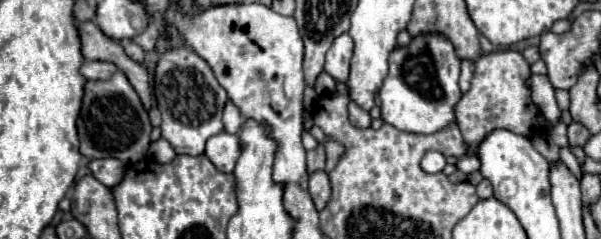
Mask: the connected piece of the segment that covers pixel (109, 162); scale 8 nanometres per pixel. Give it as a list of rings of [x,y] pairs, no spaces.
[[[99,158],[99,160],[89,160],[89,170],[91,174],[103,182],[107,188],[113,188],[115,184],[119,184],[123,172],[125,172],[125,164],[117,158]]]

